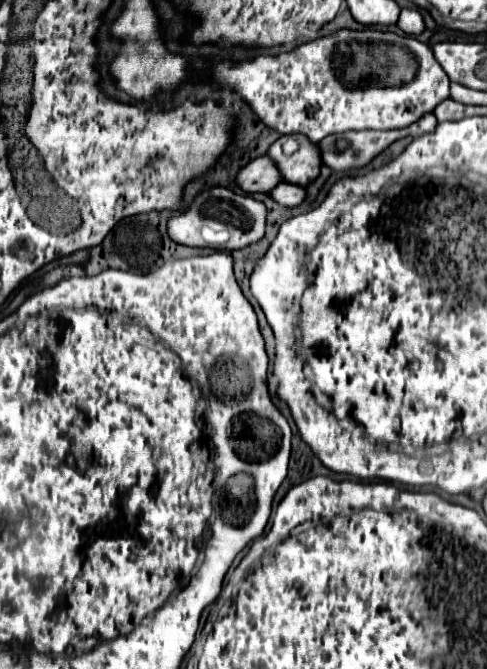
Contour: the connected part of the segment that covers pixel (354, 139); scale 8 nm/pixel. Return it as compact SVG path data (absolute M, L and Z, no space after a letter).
M426 113L422 115L416 123L404 127L404 129L392 129L392 131L346 131L346 133L336 133L336 135L330 135L330 137L324 137L318 145L320 149L320 157L322 157L322 163L328 165L332 171L338 171L338 173L346 173L350 169L360 169L364 167L366 163L372 161L372 157L376 157L380 151L384 151L390 143L394 143L396 139L402 139L402 137L420 137L424 133L430 133L434 127L436 127L436 117L432 113Z

